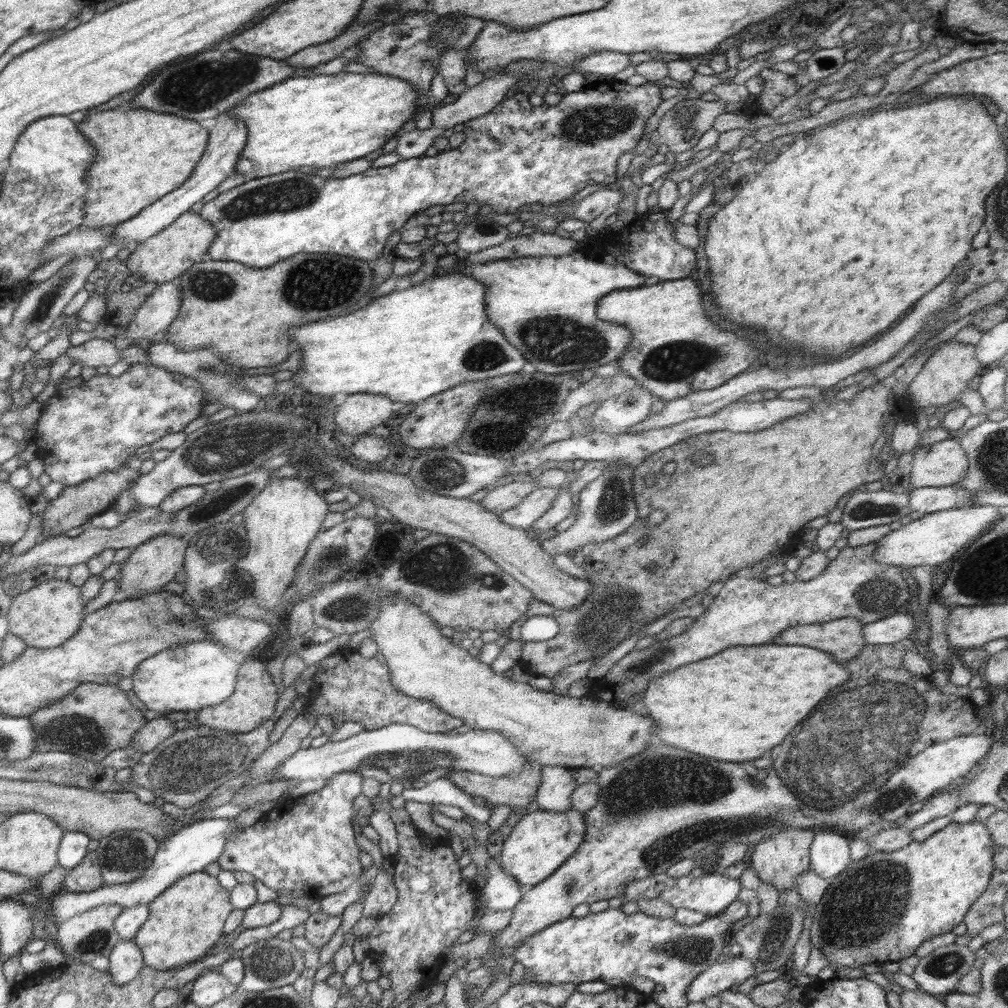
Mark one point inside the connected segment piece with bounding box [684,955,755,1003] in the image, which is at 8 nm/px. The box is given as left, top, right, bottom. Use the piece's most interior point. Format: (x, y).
(715, 979)

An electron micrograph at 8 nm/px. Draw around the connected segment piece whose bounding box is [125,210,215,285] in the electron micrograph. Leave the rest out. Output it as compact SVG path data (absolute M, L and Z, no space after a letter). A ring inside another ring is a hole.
M191 210L183 212L175 221L158 234L151 236L131 248L129 257L125 261L131 276L145 283L175 282L177 278L188 270L193 264L201 262L207 248L215 240L215 229L199 214Z

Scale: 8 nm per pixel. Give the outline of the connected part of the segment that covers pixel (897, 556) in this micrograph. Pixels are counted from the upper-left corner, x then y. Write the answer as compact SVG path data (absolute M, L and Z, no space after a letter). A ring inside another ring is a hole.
M977 504L920 515L918 519L913 519L880 538L872 552L872 559L887 566L901 567L933 567L947 564L949 560L953 560L953 554L957 554L965 544L973 542L977 536L986 533L999 517L994 506Z

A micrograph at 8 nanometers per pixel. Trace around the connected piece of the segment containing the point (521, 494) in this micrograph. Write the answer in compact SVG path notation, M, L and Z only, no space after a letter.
M537 480L526 483L509 482L509 484L487 490L486 495L478 503L485 510L499 516L502 512L517 506L527 494L537 488L539 488Z

